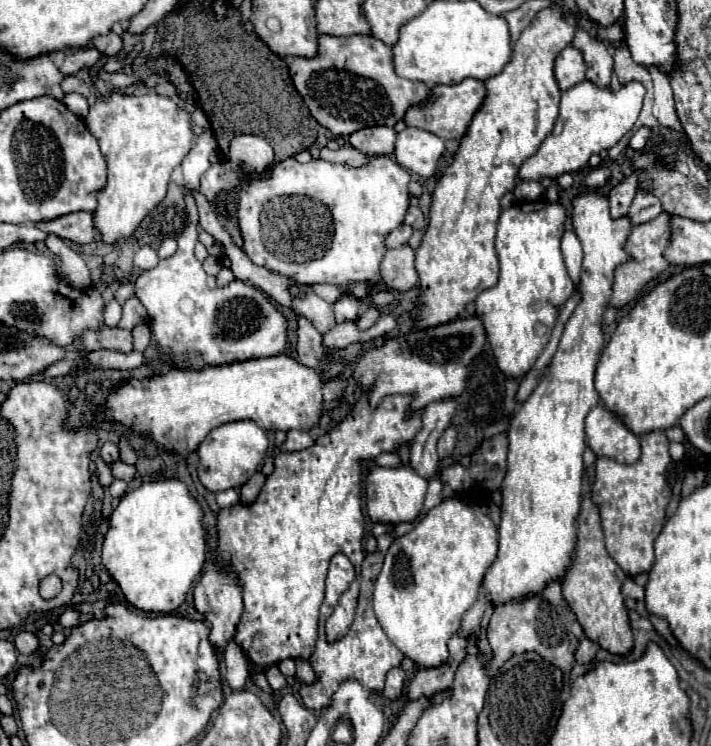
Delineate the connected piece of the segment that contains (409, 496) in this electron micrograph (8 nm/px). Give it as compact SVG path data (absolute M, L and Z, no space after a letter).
M410 465L402 467L372 467L366 475L366 511L368 517L374 523L386 523L386 525L398 525L404 521L412 521L418 511L422 509L424 495L428 481L424 477L418 477Z

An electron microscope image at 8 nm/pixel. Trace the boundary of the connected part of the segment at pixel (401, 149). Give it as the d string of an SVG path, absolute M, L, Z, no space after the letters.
M406 127L398 133L394 157L396 161L420 177L432 177L436 173L436 161L444 153L444 141L428 131Z

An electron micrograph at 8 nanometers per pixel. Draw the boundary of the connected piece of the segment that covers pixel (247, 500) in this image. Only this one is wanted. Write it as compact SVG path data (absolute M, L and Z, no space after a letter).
M254 473L250 479L248 479L248 483L242 487L242 491L240 491L240 499L242 499L242 503L244 505L250 505L250 503L254 503L256 501L256 497L258 497L258 493L262 491L262 485L264 485L264 481L266 481L266 475L264 473Z

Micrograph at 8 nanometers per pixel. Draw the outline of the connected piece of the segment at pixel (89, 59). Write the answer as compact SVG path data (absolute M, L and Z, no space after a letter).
M88 49L88 51L74 51L70 55L66 55L60 73L62 75L76 75L82 67L92 67L96 65L96 61L100 59L100 53L96 49Z

